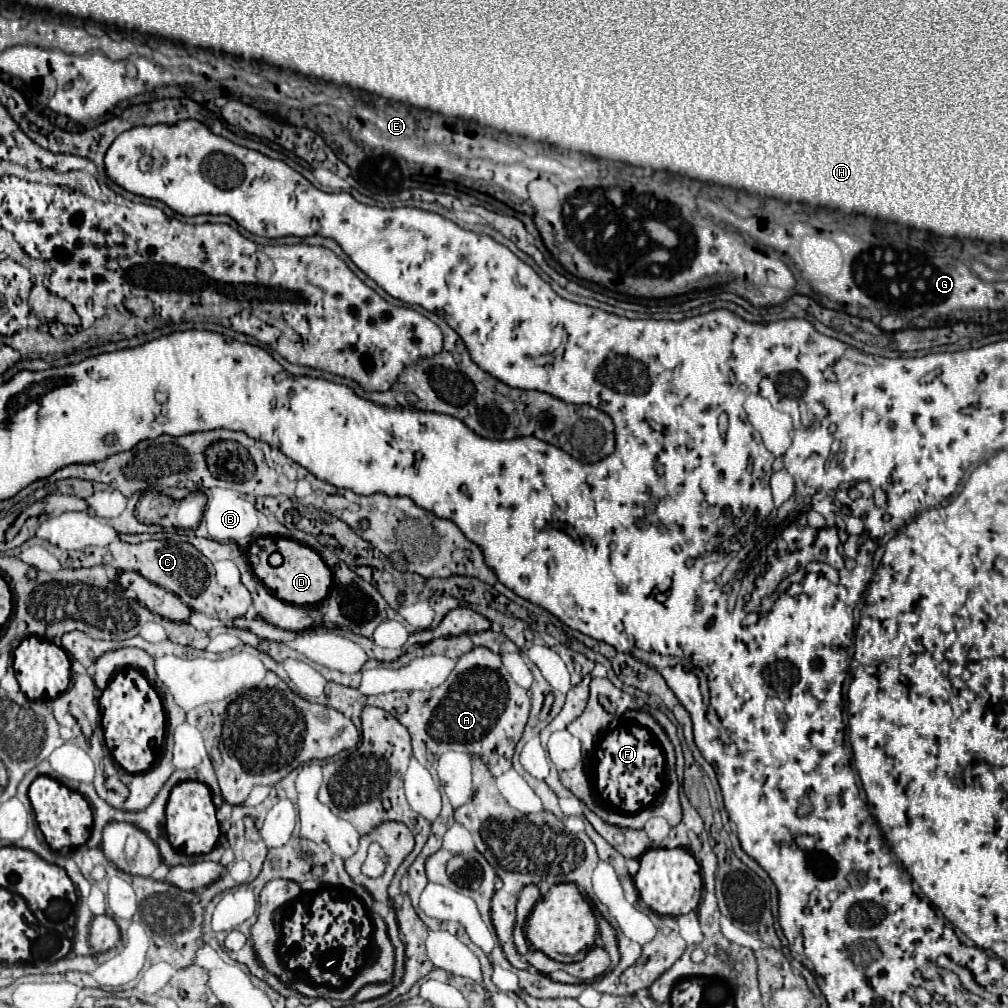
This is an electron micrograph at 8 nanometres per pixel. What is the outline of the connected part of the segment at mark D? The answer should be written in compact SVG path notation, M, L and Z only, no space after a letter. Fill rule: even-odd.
M260 538L256 540L250 548L248 548L248 560L256 572L256 576L280 598L286 600L290 604L298 604L298 606L306 606L306 604L316 604L322 598L326 598L328 588L332 584L332 572L328 570L328 566L324 564L324 560L318 556L318 552L314 552L312 548L294 542L290 538ZM272 552L280 552L284 556L282 566L274 568L268 564L268 556Z

